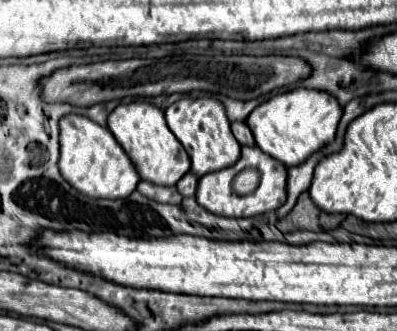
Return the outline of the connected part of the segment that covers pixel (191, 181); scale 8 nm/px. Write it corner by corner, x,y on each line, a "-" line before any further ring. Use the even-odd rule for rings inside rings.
187,173
187,175
177,183
177,189
179,189
179,193
181,193
183,197
195,197
195,193
197,193
197,183
199,183
199,179
197,179
193,173

